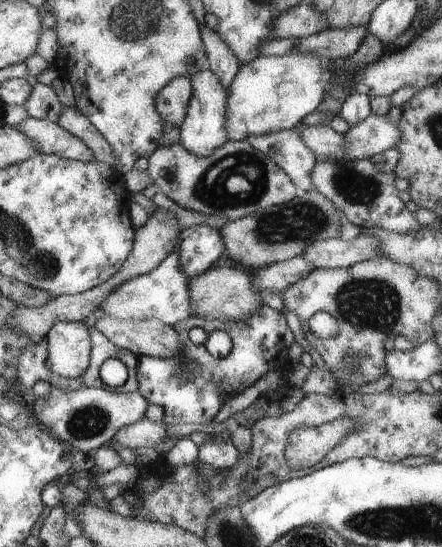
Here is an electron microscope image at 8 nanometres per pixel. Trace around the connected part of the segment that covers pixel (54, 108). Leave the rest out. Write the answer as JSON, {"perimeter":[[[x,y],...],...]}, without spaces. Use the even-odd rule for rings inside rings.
{"perimeter":[[[37,83],[31,89],[29,98],[22,105],[29,117],[47,119],[51,122],[56,122],[63,108],[51,85],[43,83]]]}

